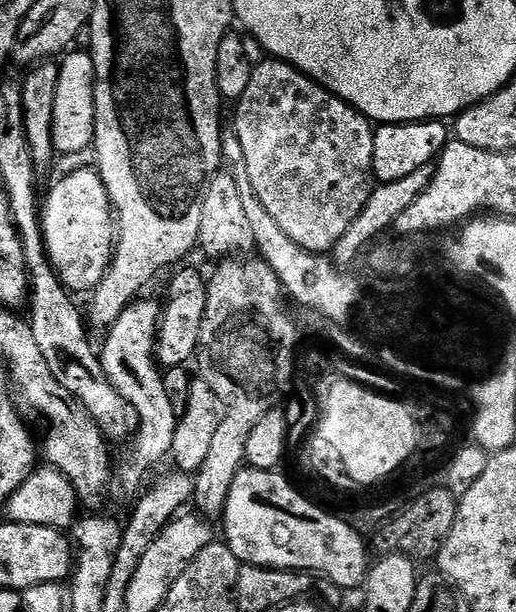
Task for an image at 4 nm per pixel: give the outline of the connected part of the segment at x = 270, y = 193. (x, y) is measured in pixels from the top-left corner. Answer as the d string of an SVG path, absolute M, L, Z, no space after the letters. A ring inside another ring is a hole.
M264 60L255 66L253 76L249 80L249 88L245 88L245 96L238 98L236 106L239 107L235 110L233 129L235 135L241 140L241 149L245 152L249 180L253 184L253 192L257 196L257 200L261 200L261 204L265 204L269 216L273 216L273 220L277 220L277 228L281 228L281 232L285 232L285 236L289 236L289 240L293 240L293 244L305 248L310 254L326 255L331 252L348 231L353 220L357 220L371 196L373 179L375 178L375 169L373 168L375 130L371 119L366 118L359 110L355 110L345 100L341 100L332 90L326 90L321 83L314 82L312 78L308 78L307 75L302 74L287 62L278 60Z

